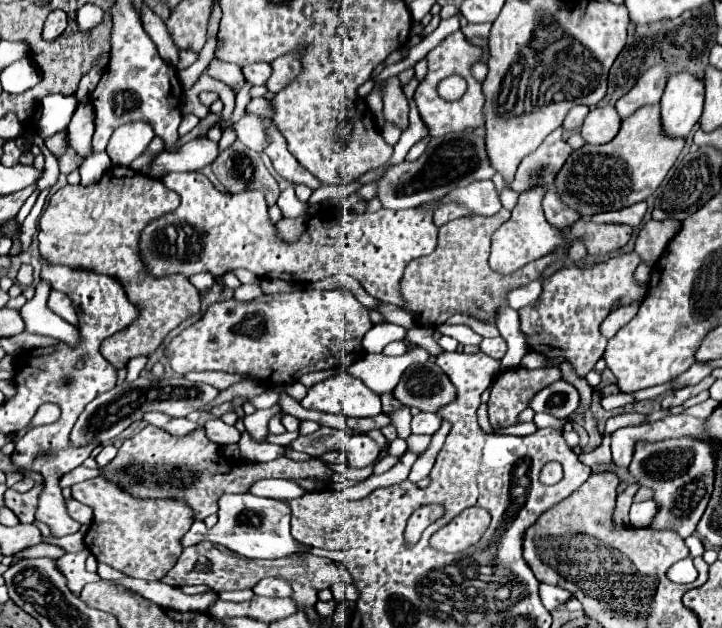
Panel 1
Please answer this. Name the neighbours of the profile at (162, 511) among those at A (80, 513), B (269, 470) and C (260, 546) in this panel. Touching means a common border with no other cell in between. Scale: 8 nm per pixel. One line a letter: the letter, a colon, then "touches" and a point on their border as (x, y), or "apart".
A: touches (87, 506)
B: touches (150, 498)
C: touches (185, 534)

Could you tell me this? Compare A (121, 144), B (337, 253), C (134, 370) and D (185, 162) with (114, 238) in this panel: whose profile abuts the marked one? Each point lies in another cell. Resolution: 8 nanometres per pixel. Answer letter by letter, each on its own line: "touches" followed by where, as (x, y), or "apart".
A: touches (121, 166)
B: touches (148, 224)
C: touches (135, 357)
D: touches (154, 177)

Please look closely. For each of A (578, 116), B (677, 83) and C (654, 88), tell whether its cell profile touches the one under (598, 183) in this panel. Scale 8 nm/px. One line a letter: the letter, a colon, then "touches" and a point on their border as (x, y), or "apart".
A: apart
B: touches (661, 126)
C: touches (639, 108)

